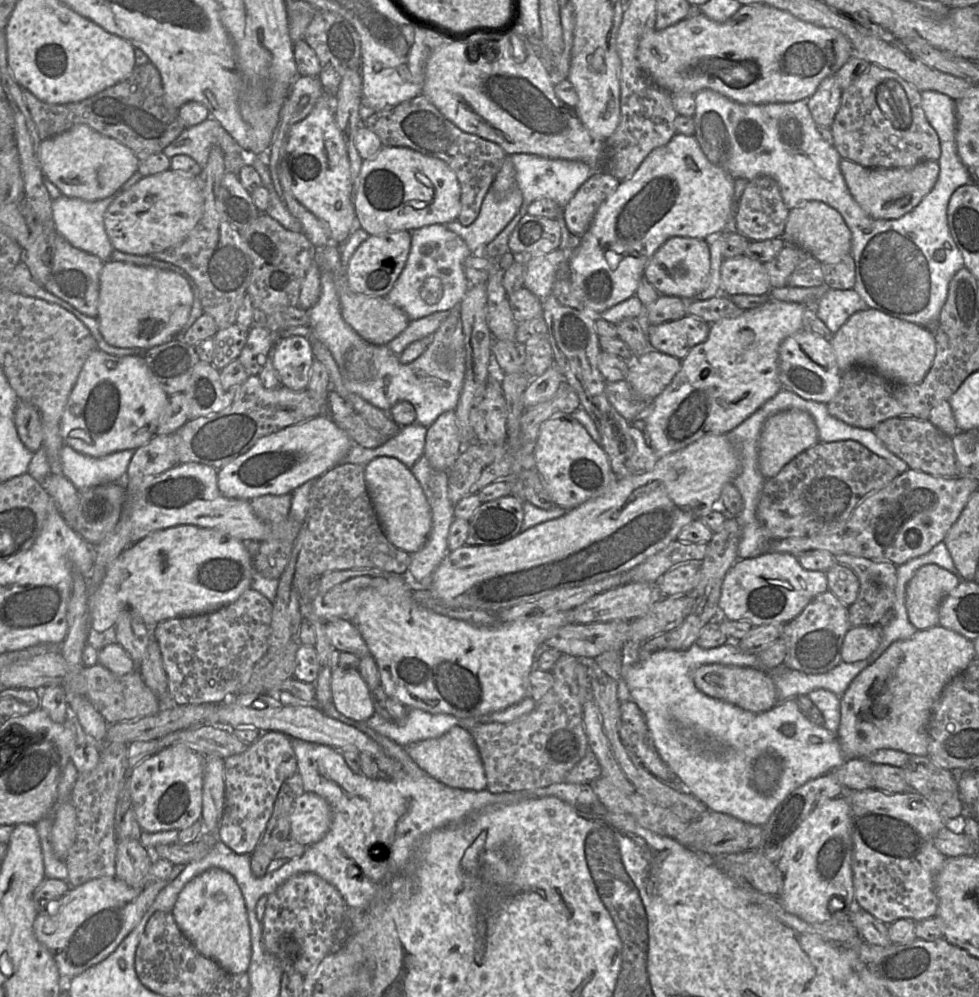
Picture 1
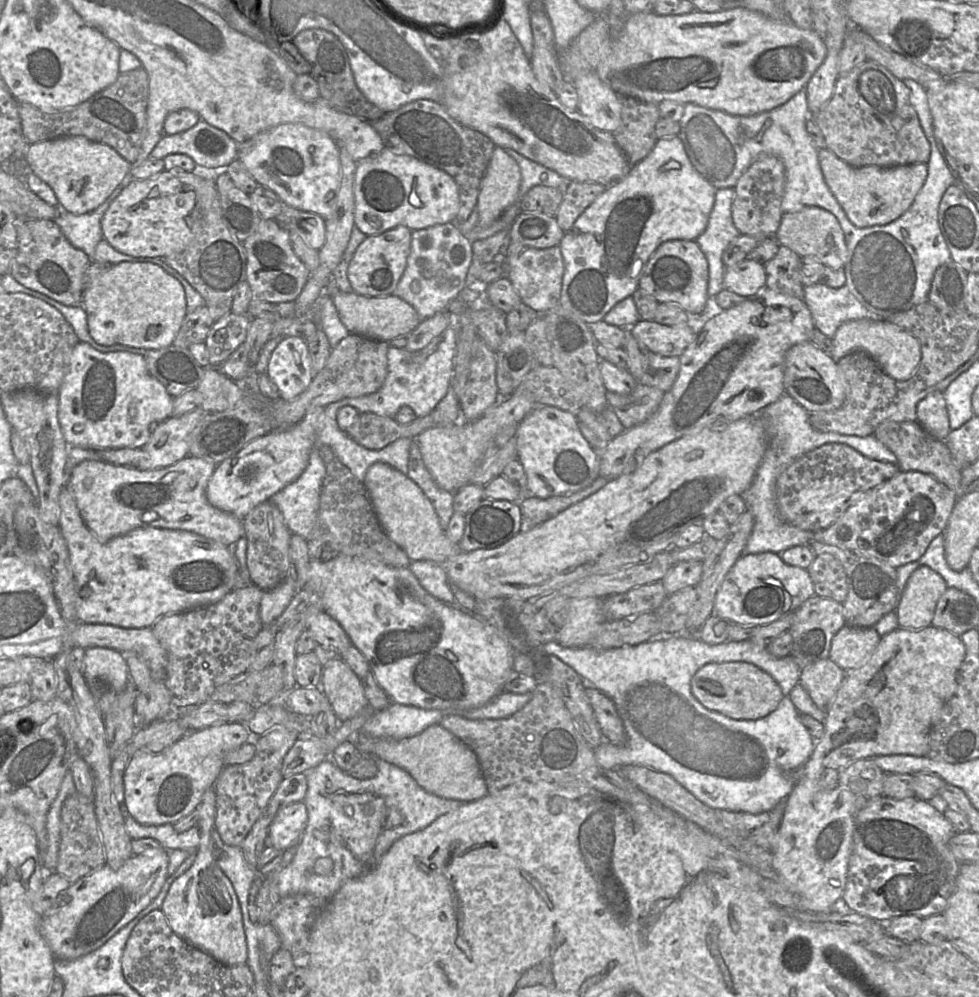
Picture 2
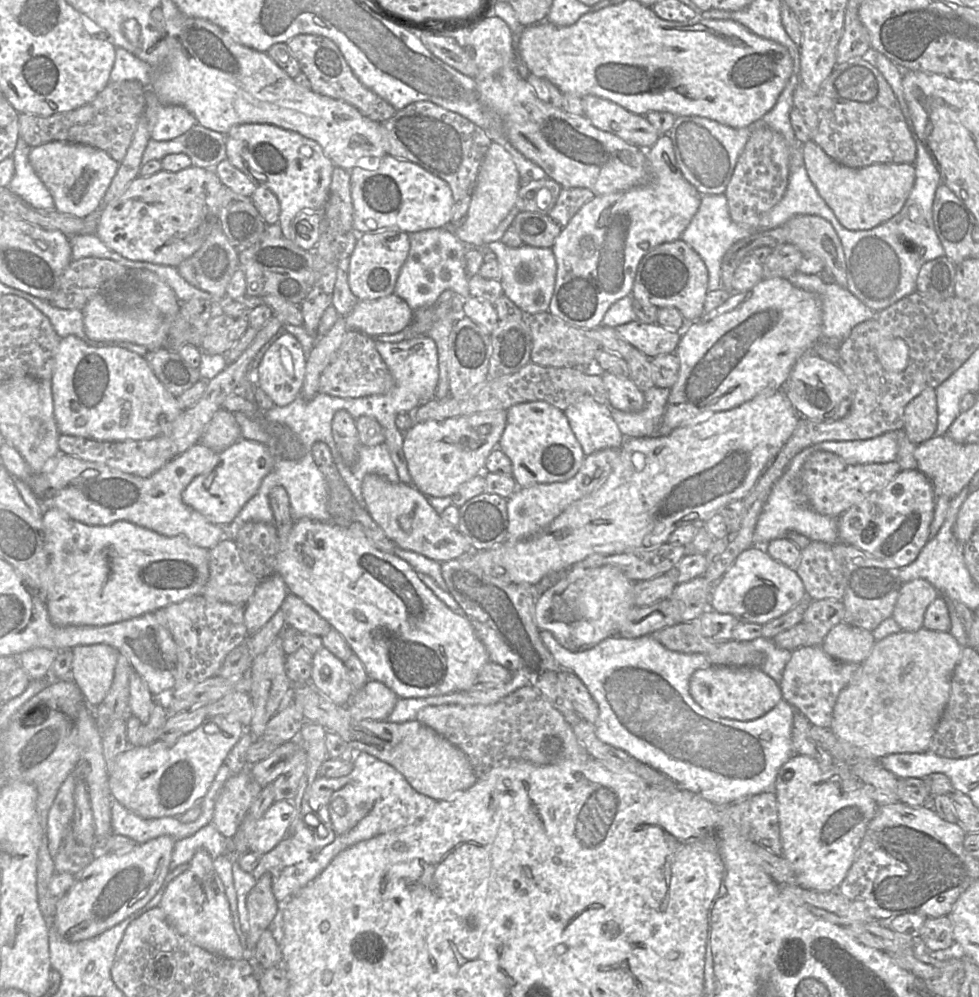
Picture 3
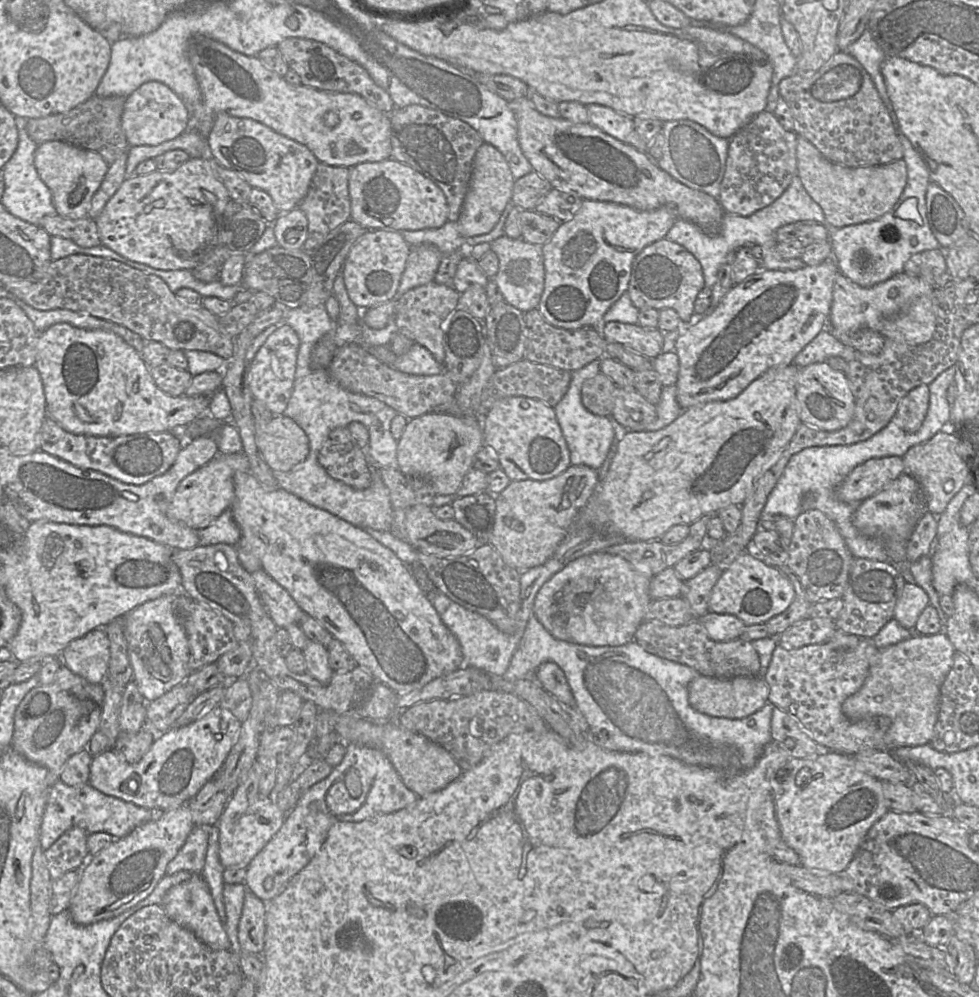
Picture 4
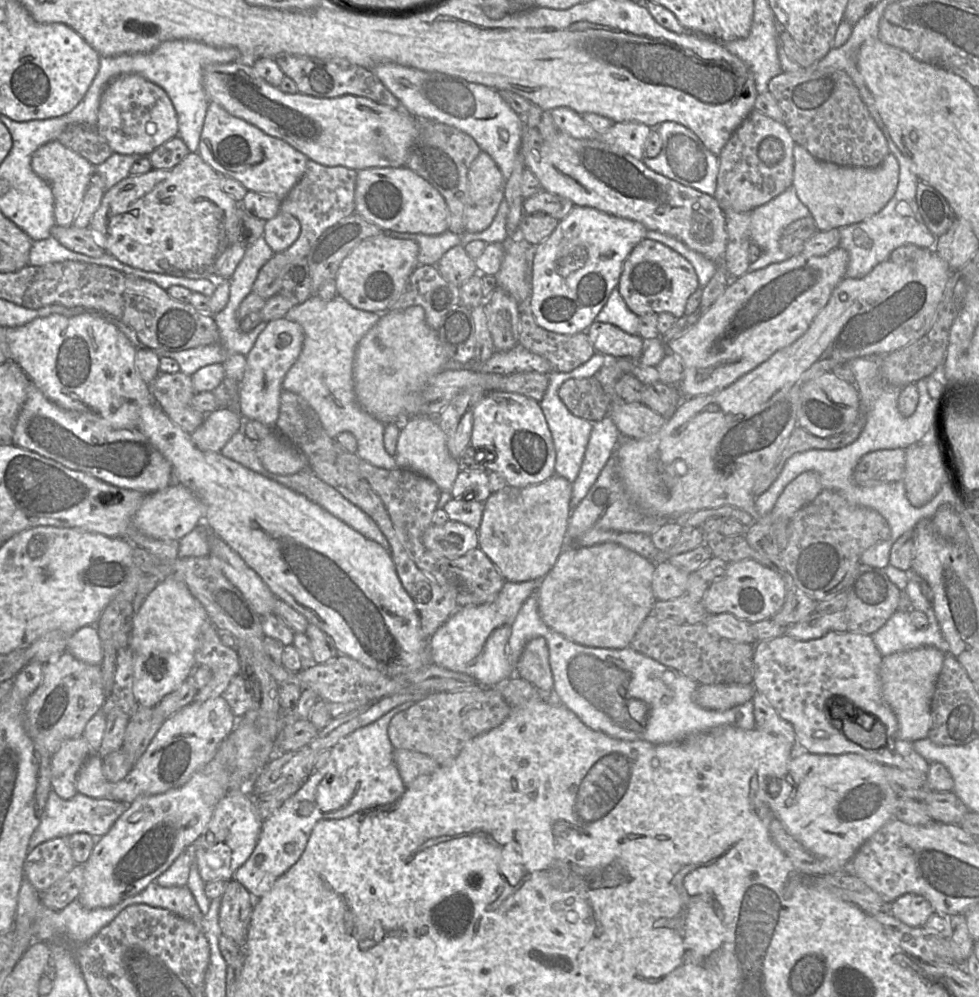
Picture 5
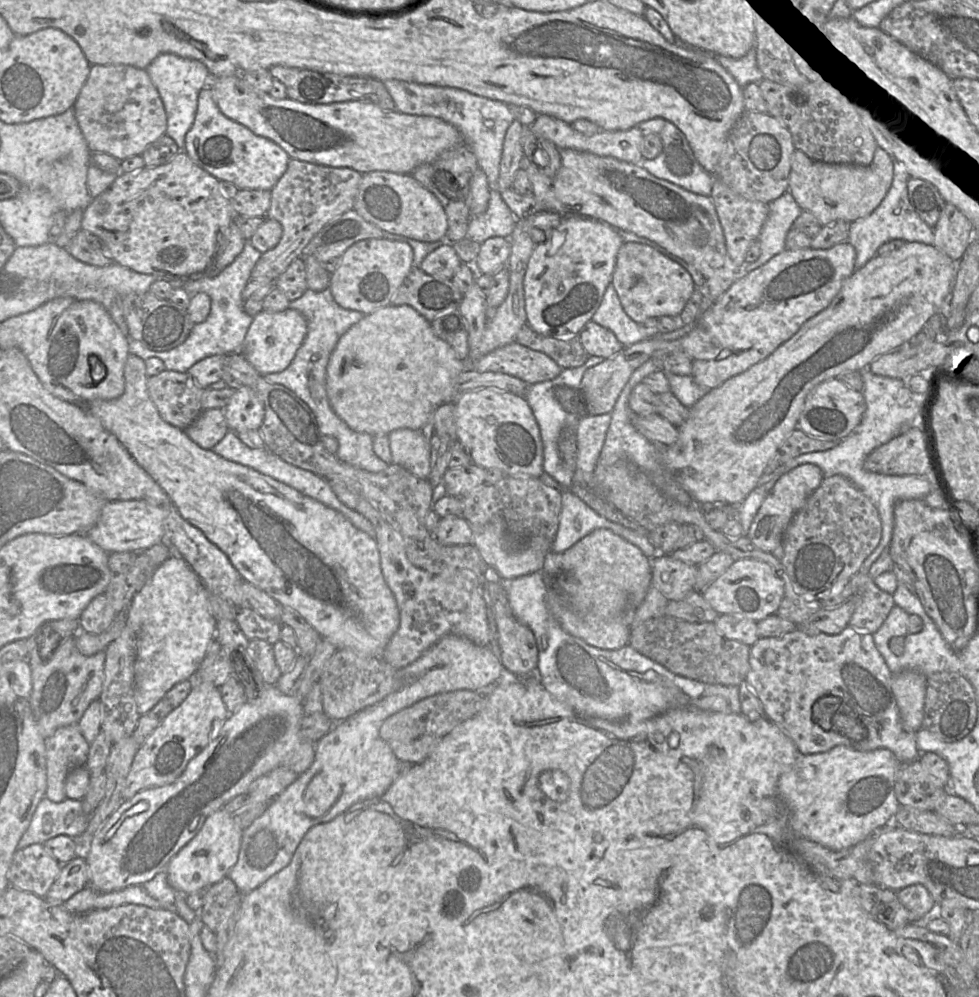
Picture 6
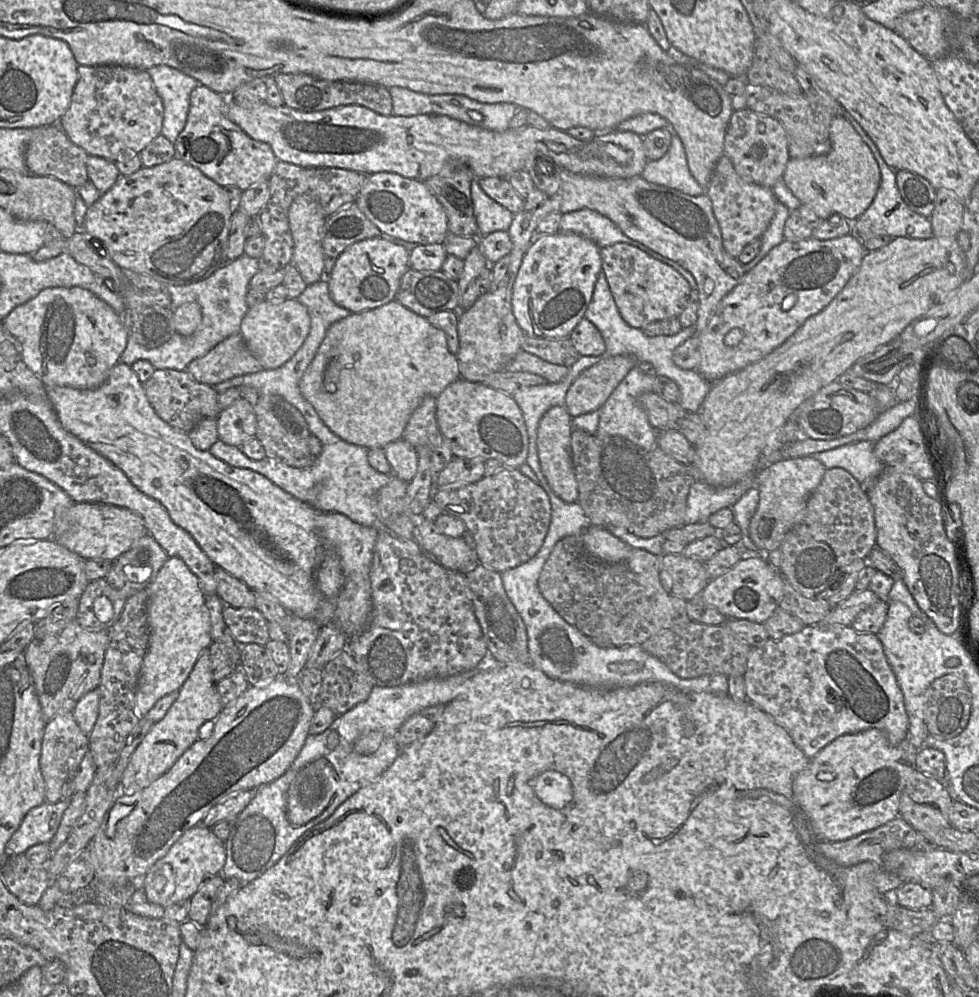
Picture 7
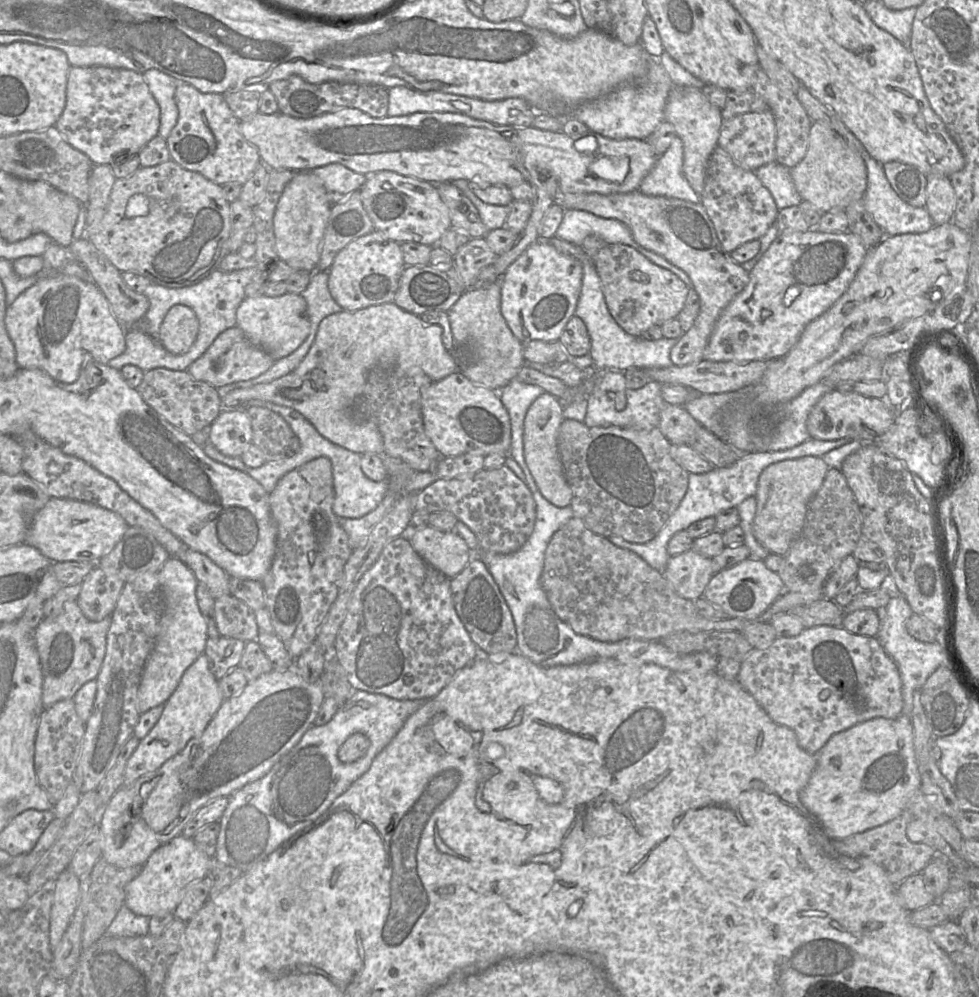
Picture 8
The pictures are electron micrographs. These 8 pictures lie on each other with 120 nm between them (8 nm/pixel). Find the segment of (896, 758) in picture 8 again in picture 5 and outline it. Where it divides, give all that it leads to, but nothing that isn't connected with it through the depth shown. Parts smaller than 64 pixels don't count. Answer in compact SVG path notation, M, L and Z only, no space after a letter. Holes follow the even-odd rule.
M797 751L782 778L768 782L773 817L808 851L847 864L857 850L891 818L898 797L885 776L884 765L854 753L812 754Z

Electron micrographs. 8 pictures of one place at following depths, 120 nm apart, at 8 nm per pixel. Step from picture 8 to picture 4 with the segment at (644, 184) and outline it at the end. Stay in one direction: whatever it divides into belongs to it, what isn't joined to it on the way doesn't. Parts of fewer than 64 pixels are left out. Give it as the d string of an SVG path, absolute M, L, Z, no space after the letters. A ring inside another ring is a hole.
M689 120L663 122L664 151L657 166L674 179L694 190L702 191L718 199L725 173L729 139L711 134L701 125Z

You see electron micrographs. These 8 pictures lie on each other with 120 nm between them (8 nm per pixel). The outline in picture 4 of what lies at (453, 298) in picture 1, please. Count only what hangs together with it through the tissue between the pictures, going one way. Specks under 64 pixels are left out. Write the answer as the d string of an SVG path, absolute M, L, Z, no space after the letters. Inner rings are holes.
M434 245L411 246L395 298L412 288L433 281L442 257L443 254Z

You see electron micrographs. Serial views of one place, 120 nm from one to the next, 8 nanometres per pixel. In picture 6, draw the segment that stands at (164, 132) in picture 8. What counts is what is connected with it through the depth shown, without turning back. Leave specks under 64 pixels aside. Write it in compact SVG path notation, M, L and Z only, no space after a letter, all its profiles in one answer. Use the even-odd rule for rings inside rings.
M172 53L159 55L145 70L157 88L166 111L166 135L176 142L180 152L185 152L185 137L196 116L198 95L205 86L209 85L210 72L202 62Z

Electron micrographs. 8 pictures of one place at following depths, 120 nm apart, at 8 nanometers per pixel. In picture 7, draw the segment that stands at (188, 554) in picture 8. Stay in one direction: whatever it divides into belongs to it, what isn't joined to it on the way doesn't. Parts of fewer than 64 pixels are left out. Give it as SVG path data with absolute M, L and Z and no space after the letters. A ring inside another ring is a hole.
M217 567L214 576L217 582L216 595L225 605L255 608L255 592L242 581Z

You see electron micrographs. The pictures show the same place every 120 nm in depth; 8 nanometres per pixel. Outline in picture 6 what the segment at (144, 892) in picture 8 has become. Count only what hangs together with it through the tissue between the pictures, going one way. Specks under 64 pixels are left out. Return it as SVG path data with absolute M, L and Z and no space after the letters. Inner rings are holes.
M223 807L210 815L199 832L191 839L168 863L165 872L168 884L177 892L191 894L199 890L208 889L215 883L228 876L230 869L238 860L243 830L234 821L234 815Z

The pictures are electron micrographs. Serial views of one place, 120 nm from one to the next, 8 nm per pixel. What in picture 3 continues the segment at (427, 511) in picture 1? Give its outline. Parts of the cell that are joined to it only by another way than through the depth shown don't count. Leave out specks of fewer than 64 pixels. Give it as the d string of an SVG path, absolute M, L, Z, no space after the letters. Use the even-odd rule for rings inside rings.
M366 474L362 479L364 507L385 535L397 546L421 554L439 563L471 553L472 546L455 527L442 520L426 496L412 484L391 483L377 474Z

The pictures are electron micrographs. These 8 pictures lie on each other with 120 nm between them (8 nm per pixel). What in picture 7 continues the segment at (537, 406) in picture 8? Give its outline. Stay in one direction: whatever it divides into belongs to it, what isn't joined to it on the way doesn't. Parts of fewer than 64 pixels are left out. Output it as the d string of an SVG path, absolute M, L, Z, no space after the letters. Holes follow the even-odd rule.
M564 406L551 407L537 427L537 453L540 468L552 491L564 502L577 502L578 488L571 458L572 417Z

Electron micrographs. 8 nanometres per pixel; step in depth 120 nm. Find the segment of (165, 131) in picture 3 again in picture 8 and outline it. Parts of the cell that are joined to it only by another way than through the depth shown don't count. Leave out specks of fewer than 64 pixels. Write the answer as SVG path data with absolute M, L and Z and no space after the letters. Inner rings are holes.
M70 67L65 108L55 127L94 165L111 165L124 155L137 155L158 135L159 125L159 106L141 73L110 67Z

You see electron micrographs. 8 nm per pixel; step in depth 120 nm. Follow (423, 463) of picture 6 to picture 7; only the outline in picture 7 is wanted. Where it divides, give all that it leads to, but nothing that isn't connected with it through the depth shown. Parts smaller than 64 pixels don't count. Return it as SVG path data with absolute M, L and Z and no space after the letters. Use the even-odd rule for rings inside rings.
M402 438L387 444L383 449L392 469L391 474L404 482L411 481L418 465L416 450Z

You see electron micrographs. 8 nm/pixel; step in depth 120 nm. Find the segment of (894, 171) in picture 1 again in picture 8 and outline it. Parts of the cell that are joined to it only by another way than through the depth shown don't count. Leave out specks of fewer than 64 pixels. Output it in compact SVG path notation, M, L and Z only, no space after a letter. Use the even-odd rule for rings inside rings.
M813 122L809 133L809 146L805 157L790 169L791 179L802 201L811 203L821 214L843 209L855 201L861 201L867 187L867 169L863 158L852 150L845 140L827 124Z

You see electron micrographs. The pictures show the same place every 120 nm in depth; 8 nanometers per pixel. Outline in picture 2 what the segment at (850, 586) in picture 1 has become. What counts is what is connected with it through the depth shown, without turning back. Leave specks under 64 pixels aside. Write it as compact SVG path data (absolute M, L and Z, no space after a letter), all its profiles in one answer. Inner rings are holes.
M829 554L816 555L806 569L815 595L843 604L848 594L847 576L840 562Z

